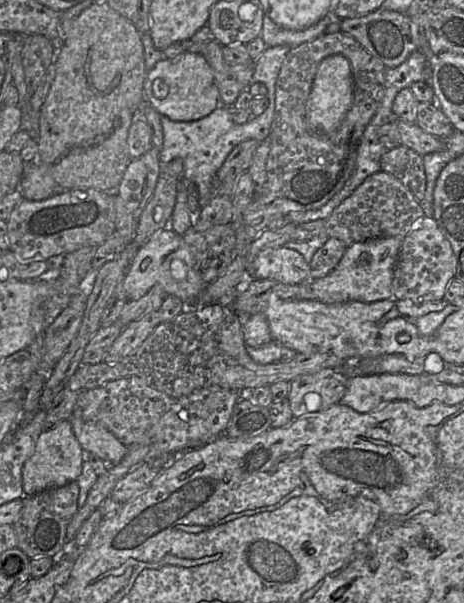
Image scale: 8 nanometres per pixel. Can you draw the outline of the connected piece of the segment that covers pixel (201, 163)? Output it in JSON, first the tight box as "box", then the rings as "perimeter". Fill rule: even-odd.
{"box":[159,105,275,208],"perimeter":[[[268,105],[266,111],[245,124],[236,124],[232,117],[231,106],[218,106],[208,116],[190,122],[176,122],[166,116],[160,116],[163,129],[163,145],[159,154],[162,164],[168,164],[175,158],[183,160],[182,178],[193,185],[203,208],[214,197],[212,195],[212,177],[222,167],[231,151],[247,140],[264,142],[267,140],[274,119],[275,105]]]}

